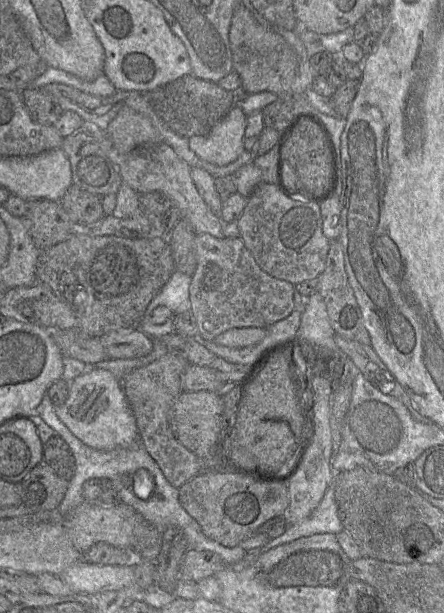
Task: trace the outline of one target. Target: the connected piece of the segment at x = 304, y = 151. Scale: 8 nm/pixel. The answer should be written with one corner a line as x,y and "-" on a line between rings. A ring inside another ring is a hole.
302,119
289,133
281,150
284,164
290,165
302,186
319,194
331,186
334,179
334,158
324,127
315,120

